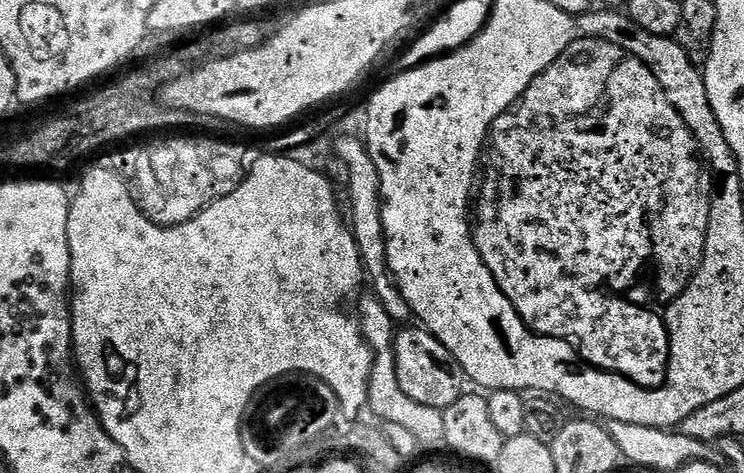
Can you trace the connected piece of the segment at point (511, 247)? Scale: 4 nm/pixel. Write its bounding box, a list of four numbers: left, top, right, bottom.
[472,38,714,391]

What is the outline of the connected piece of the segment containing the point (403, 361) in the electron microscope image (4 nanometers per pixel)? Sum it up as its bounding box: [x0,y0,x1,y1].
[394,326,466,409]

